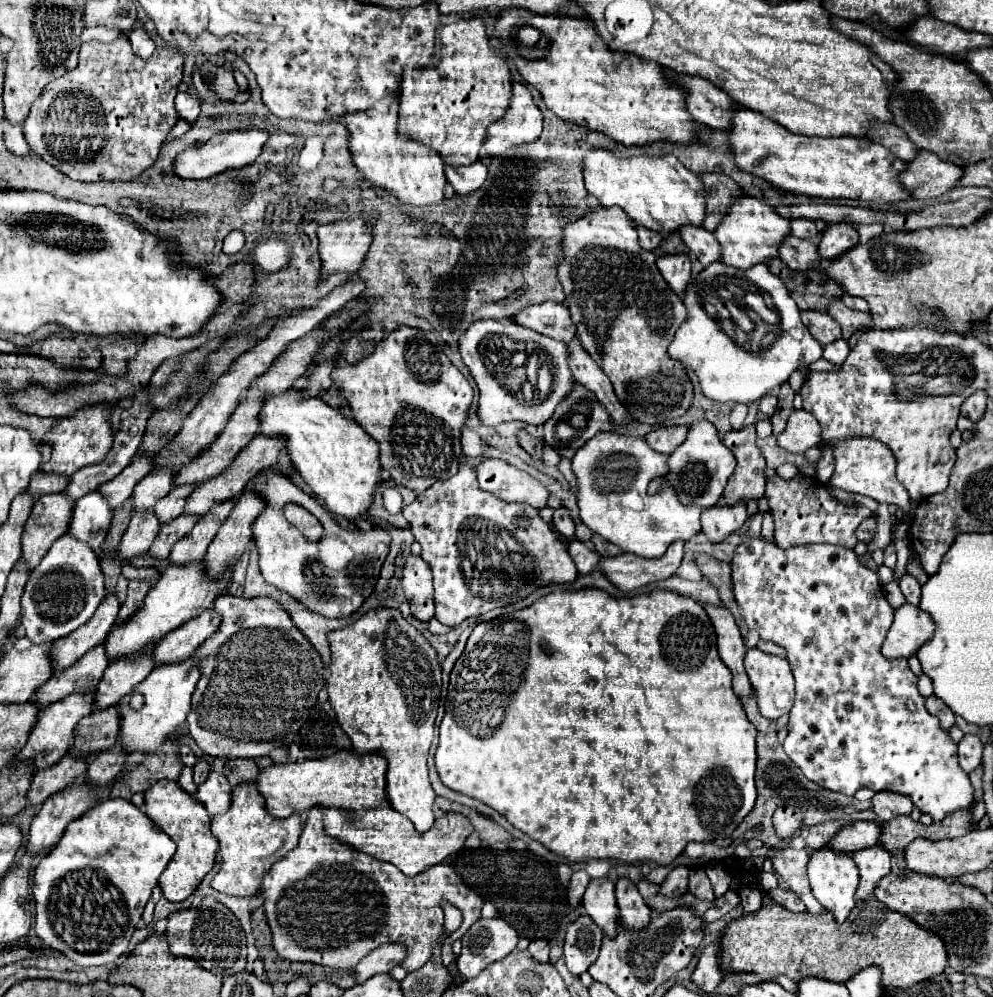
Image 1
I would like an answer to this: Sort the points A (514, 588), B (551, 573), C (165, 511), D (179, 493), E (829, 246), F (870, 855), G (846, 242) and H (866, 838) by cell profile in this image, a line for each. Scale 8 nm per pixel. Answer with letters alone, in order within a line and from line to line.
A B
C D
E G
F
H

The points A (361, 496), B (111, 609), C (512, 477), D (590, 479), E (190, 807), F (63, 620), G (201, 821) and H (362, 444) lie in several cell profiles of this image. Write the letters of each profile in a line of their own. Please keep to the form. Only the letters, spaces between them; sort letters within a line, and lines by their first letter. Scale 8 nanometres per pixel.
A H
B
C
D
E G
F

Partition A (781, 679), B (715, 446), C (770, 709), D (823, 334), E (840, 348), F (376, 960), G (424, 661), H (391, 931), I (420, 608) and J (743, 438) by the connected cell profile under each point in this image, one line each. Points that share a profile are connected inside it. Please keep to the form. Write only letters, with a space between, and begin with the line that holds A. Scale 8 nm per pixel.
A C
B
D
E
F
G
H
I
J

